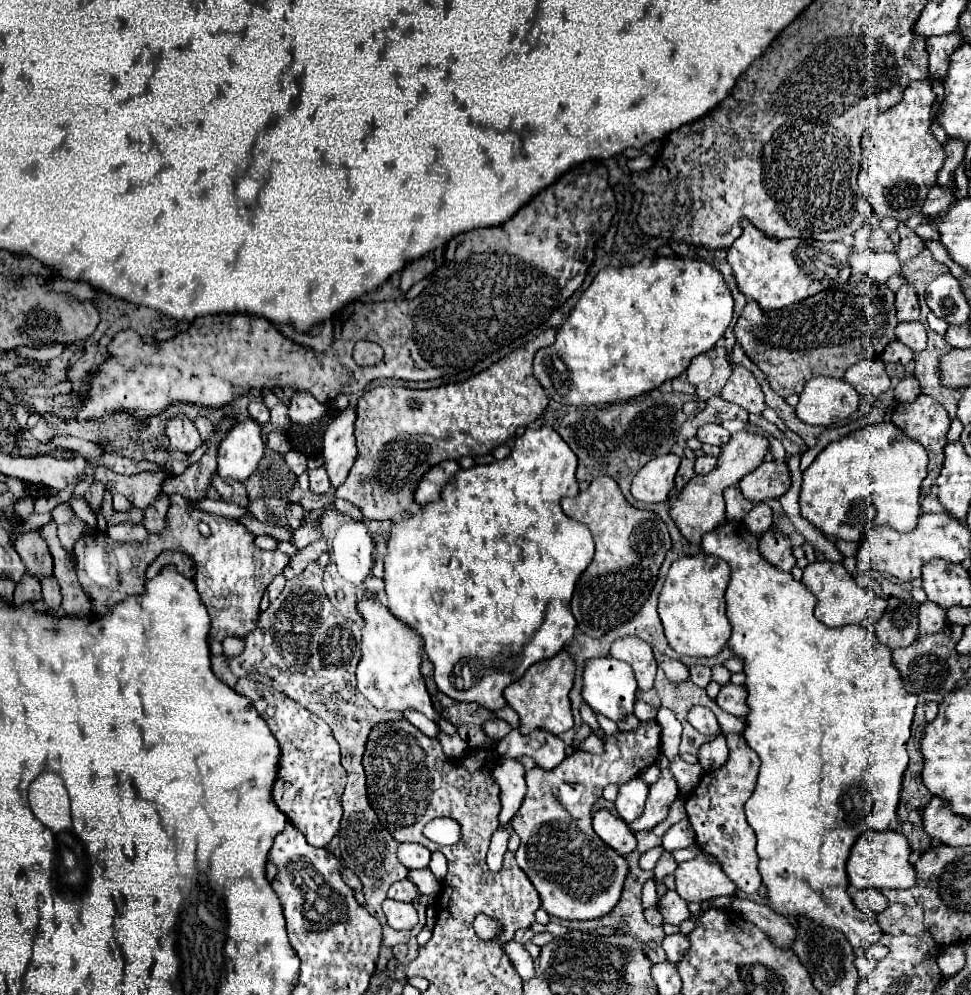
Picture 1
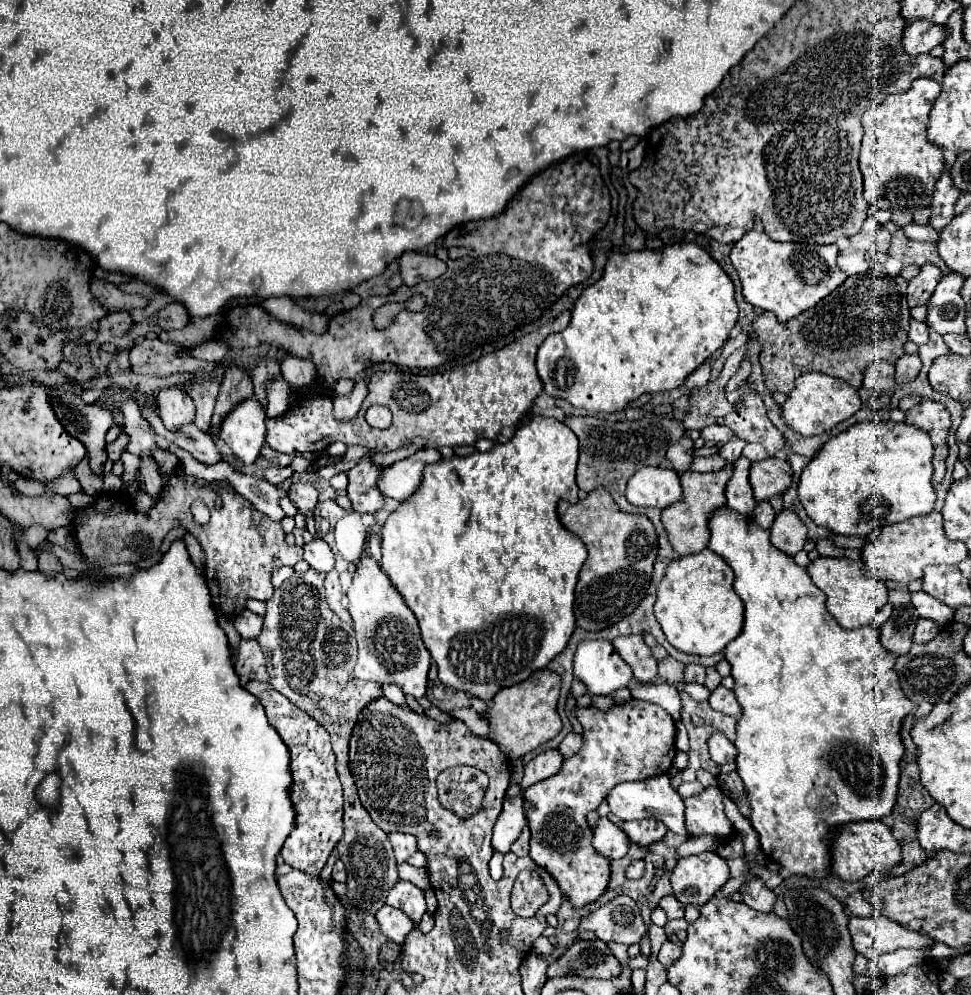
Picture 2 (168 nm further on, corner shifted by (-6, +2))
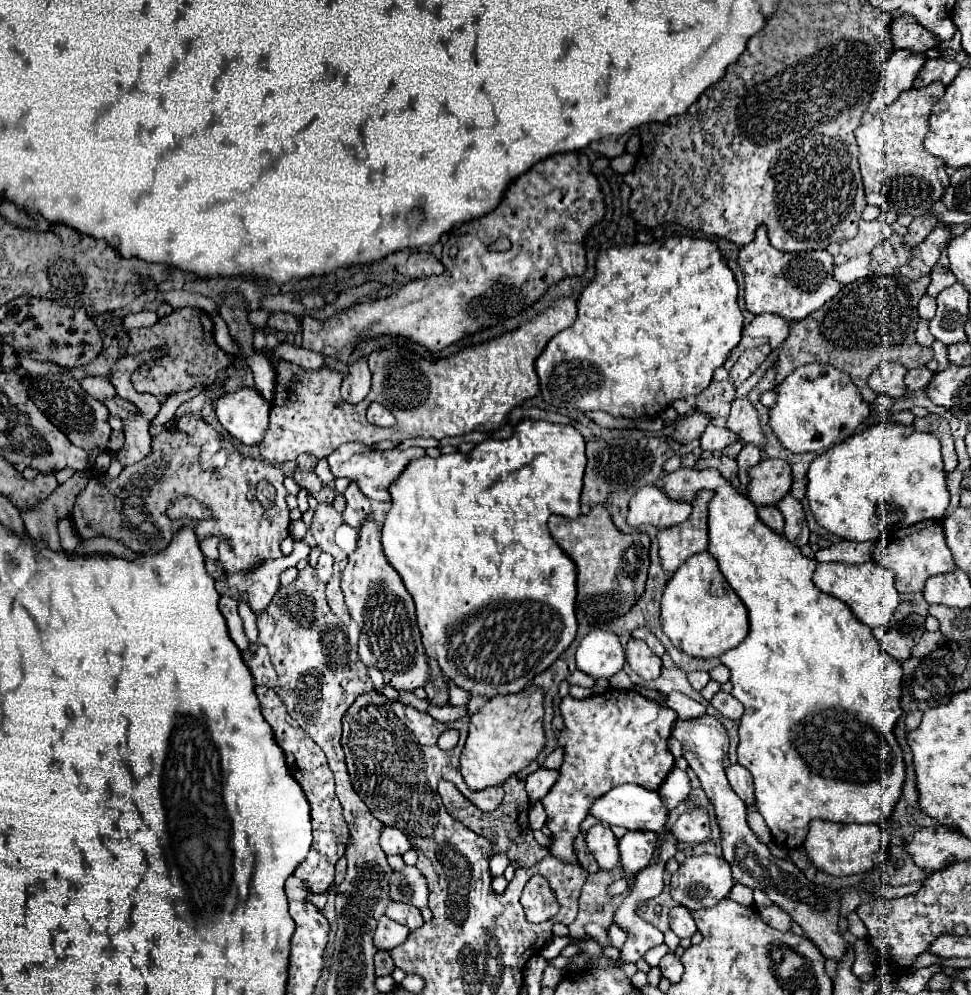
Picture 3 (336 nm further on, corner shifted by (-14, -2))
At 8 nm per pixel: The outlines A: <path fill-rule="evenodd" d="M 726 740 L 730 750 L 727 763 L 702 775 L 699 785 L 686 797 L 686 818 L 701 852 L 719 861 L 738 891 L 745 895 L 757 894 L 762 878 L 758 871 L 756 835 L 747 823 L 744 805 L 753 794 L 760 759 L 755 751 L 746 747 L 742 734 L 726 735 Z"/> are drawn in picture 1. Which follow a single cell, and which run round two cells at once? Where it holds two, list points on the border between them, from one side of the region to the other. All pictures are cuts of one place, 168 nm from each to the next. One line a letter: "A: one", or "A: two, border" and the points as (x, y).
A: one

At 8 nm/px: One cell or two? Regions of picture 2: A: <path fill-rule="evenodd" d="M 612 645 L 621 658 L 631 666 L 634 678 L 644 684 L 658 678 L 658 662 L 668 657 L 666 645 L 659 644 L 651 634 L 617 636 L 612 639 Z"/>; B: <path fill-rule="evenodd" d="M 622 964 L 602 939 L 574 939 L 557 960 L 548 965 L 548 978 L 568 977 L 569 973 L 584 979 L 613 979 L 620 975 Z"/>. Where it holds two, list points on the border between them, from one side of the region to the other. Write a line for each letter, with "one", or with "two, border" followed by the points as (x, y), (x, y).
A: two, border (644, 636), (644, 642), (650, 648), (657, 662)
B: one

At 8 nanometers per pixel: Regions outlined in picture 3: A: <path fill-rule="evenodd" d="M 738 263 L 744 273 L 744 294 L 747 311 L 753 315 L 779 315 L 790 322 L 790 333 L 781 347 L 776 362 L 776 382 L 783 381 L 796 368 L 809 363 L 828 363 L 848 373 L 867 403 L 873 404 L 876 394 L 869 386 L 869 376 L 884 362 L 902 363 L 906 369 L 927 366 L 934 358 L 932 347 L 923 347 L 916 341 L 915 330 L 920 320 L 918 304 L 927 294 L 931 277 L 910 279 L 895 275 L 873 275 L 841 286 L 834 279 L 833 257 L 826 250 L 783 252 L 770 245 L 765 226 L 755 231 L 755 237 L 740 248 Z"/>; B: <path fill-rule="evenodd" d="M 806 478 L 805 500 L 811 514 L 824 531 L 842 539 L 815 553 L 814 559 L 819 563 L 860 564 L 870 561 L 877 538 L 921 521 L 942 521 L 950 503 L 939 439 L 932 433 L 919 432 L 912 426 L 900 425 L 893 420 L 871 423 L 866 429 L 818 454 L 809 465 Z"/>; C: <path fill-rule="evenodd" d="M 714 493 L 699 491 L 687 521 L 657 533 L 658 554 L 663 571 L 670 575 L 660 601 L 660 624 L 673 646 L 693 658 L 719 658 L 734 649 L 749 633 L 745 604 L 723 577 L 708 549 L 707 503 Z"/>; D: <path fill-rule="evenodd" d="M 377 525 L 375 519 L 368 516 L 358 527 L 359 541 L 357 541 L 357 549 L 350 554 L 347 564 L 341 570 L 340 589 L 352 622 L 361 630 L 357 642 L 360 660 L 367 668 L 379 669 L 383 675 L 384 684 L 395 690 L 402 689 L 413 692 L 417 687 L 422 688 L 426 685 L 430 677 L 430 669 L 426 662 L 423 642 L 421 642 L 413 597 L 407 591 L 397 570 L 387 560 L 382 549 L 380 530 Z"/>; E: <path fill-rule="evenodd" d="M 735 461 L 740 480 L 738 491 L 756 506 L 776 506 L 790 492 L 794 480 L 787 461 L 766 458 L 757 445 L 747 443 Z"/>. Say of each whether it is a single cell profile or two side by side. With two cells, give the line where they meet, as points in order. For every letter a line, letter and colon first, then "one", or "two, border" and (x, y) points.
A: two, border (842, 286), (825, 303), (805, 318), (790, 322)
B: two, border (842, 540), (865, 541), (872, 539), (874, 541)
C: two, border (705, 550), (689, 556), (672, 573), (672, 576)
D: one
E: two, border (763, 455), (758, 462), (746, 471), (748, 482), (745, 493)

